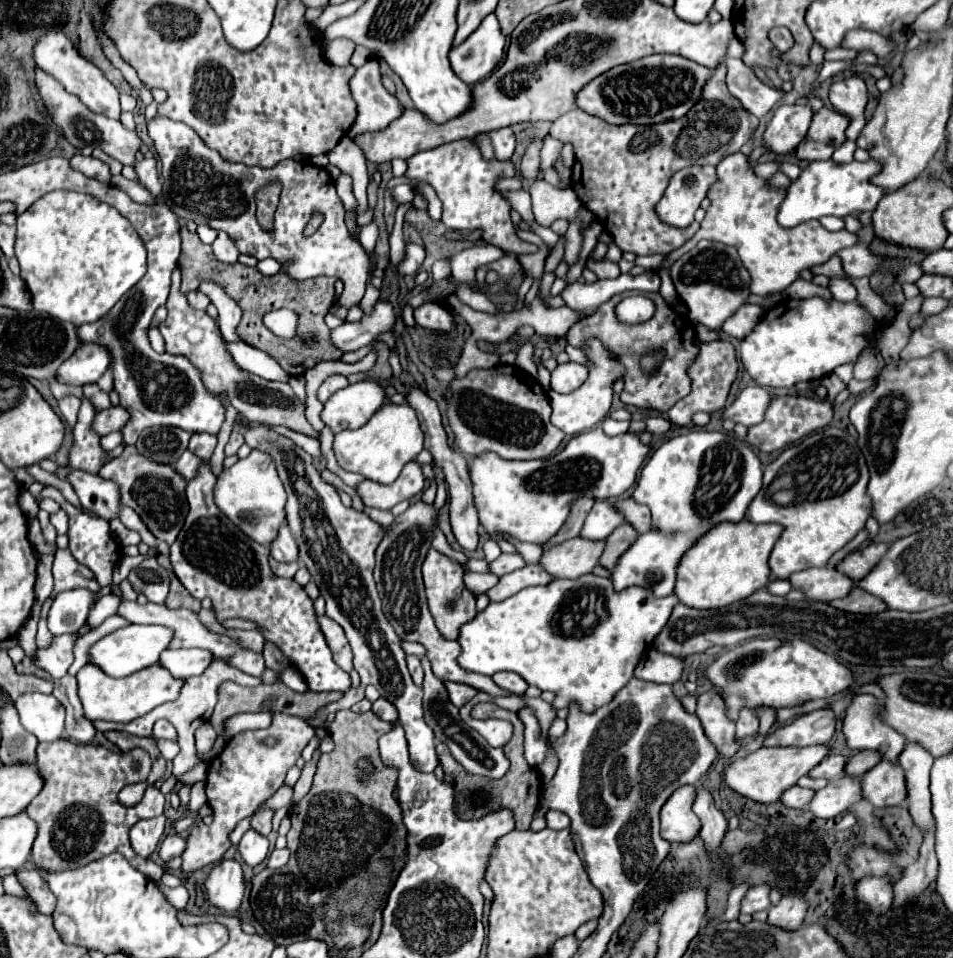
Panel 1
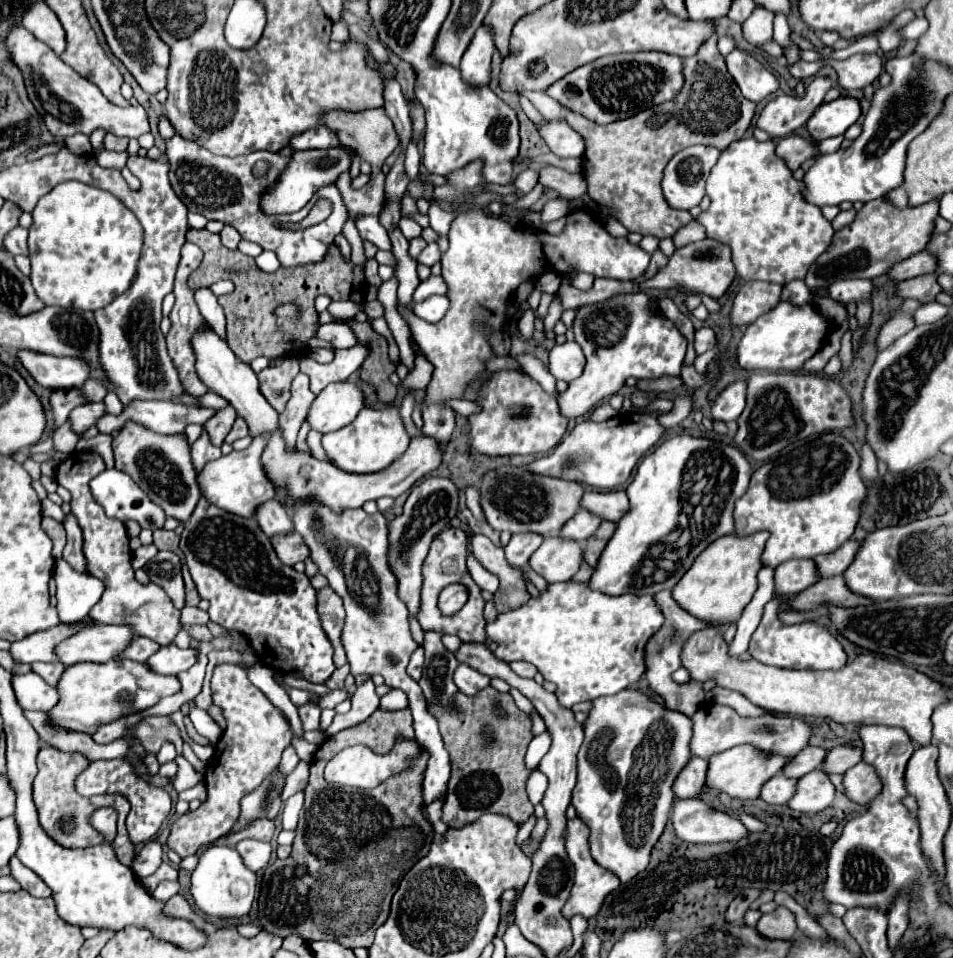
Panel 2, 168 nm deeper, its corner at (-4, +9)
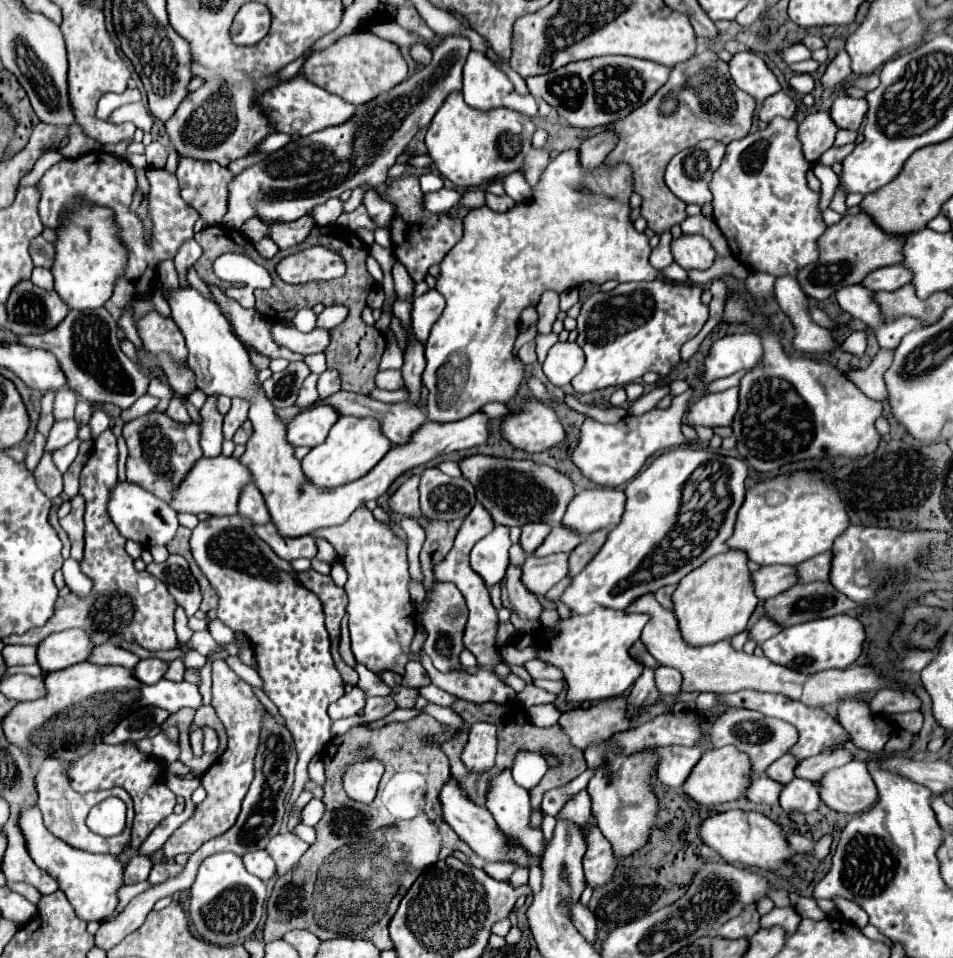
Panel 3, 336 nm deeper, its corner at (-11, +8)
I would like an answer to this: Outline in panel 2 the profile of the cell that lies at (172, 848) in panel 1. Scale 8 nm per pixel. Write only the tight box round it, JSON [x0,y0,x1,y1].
[131,840,163,878]

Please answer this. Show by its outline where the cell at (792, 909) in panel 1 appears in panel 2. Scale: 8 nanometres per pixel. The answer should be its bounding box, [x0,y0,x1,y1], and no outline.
[757,906,797,940]

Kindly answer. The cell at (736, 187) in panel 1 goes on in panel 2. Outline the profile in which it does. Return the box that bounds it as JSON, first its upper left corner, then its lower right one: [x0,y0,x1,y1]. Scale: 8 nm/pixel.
[695,138,835,284]

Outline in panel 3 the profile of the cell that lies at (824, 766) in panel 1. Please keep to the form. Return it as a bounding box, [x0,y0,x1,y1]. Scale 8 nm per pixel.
[766,755,798,785]

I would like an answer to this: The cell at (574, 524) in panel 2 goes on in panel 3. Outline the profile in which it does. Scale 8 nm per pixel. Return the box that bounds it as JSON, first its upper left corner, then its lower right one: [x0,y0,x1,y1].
[534,525,580,557]

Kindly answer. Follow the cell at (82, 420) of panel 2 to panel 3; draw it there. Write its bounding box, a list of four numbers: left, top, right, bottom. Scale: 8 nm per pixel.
[44,419,78,451]

